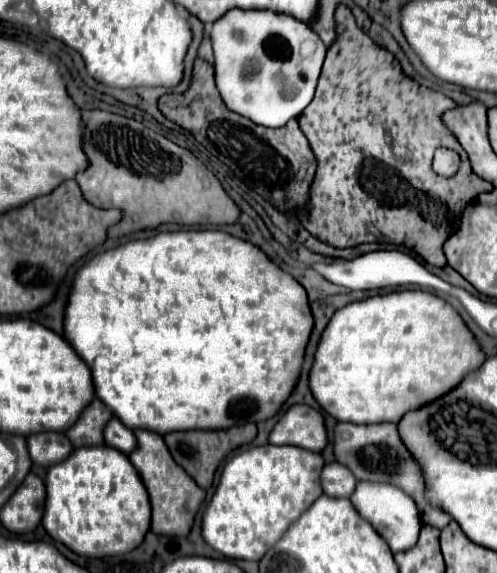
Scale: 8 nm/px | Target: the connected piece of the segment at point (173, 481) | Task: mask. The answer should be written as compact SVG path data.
M133 430L135 438L137 438L137 446L135 450L129 454L129 460L131 464L137 468L147 492L149 492L149 500L151 500L151 530L157 532L157 534L165 534L165 536L187 536L189 530L191 530L191 524L193 524L193 518L195 518L195 512L199 510L199 504L203 502L205 498L205 490L199 488L195 484L195 480L171 458L163 438L151 430Z

